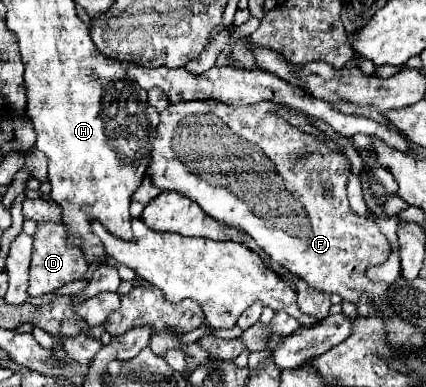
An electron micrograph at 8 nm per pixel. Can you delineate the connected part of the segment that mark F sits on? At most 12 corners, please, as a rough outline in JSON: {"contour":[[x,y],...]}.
{"contour":[[269,101],[171,103],[145,177],[321,293],[385,295],[351,161]]}

